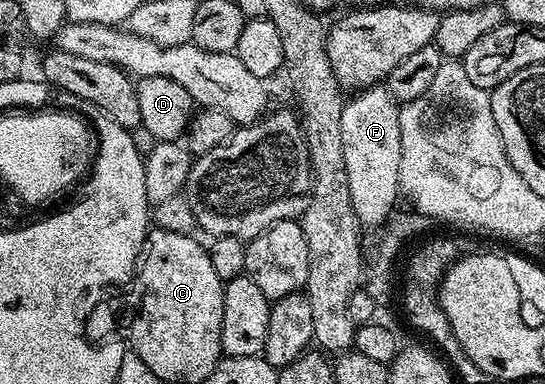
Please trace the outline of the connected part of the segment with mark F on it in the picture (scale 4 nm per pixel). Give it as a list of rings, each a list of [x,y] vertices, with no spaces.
[[[381,84],[354,93],[350,98],[353,99],[350,102],[348,99],[341,108],[339,132],[343,140],[343,164],[347,168],[347,188],[351,188],[351,204],[355,208],[355,216],[362,227],[381,225],[384,227],[398,205],[396,204],[397,194],[402,193],[399,164],[403,156],[403,148],[399,132],[399,116],[401,115],[399,103],[391,96],[388,88]]]

